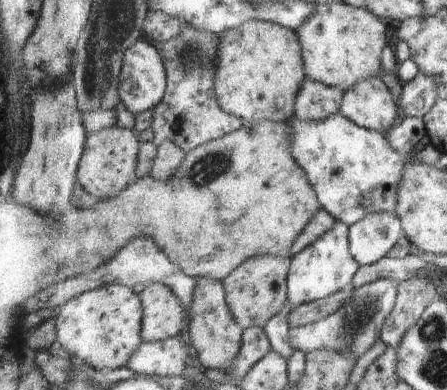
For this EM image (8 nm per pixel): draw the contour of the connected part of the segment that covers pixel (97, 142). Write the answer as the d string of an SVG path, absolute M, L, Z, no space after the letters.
M114 126L102 132L94 132L89 136L86 153L78 172L79 184L82 184L96 198L112 198L130 188L130 184L138 182L138 166L141 163L141 148L139 133Z

